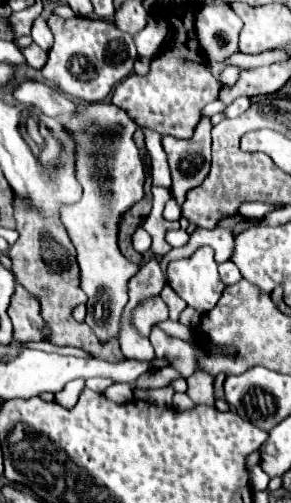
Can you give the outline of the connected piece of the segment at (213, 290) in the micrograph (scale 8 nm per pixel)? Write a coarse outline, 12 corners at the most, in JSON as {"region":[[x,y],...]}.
{"region":[[211,247],[169,263],[177,295],[199,313],[225,289]]}

